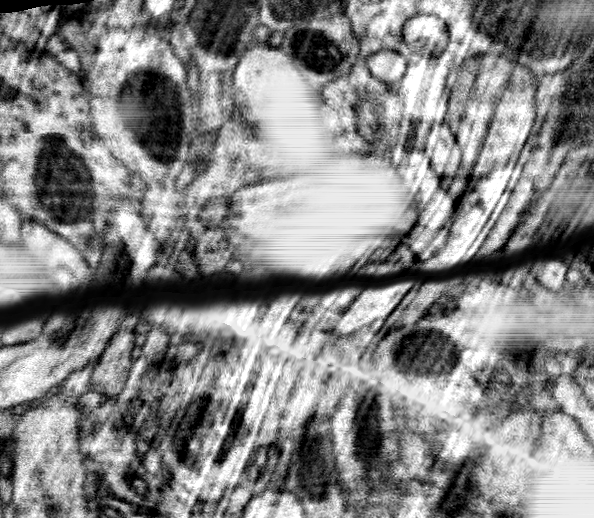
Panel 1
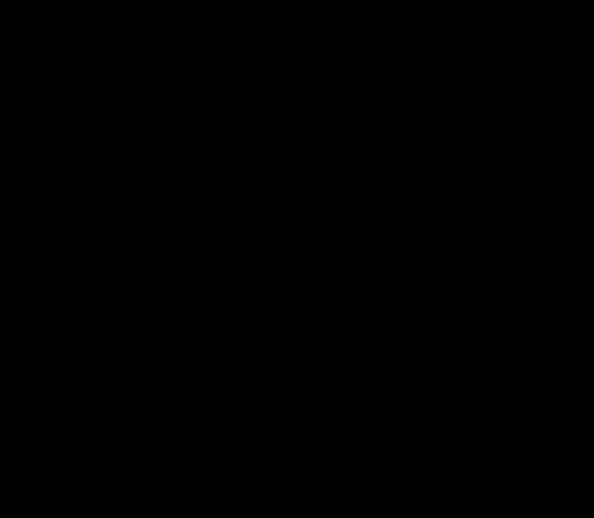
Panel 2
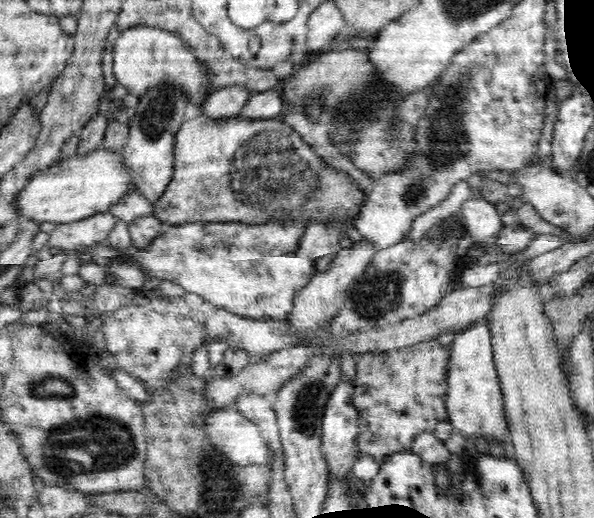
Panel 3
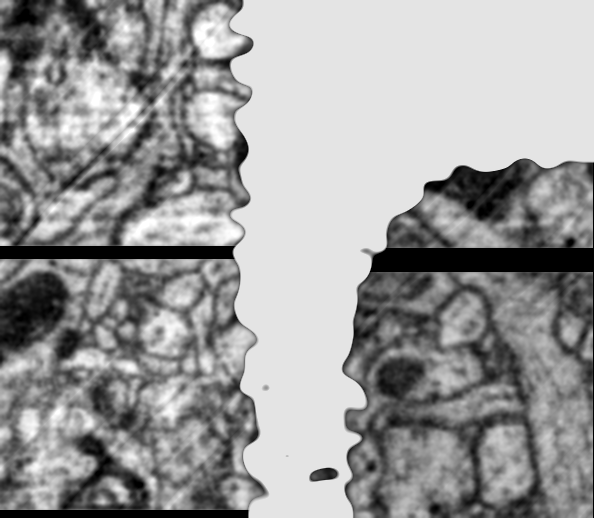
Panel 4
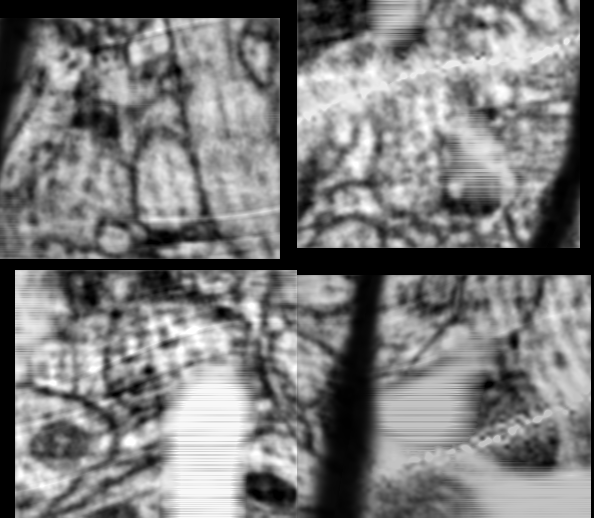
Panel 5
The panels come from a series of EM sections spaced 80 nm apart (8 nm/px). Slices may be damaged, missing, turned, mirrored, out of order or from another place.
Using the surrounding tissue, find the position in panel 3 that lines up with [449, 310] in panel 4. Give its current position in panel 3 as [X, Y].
[371, 225]

